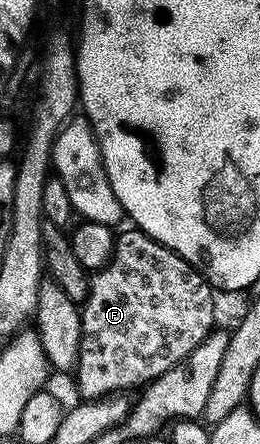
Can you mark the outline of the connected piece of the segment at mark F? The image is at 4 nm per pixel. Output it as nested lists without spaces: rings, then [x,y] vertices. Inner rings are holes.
[[[120,229],[116,233],[111,258],[107,265],[90,275],[87,297],[81,303],[81,340],[73,377],[79,389],[78,397],[83,400],[104,398],[110,394],[131,392],[134,386],[146,386],[185,360],[216,325],[217,294],[207,277],[177,256],[177,252],[153,240],[144,230],[130,229]]]

